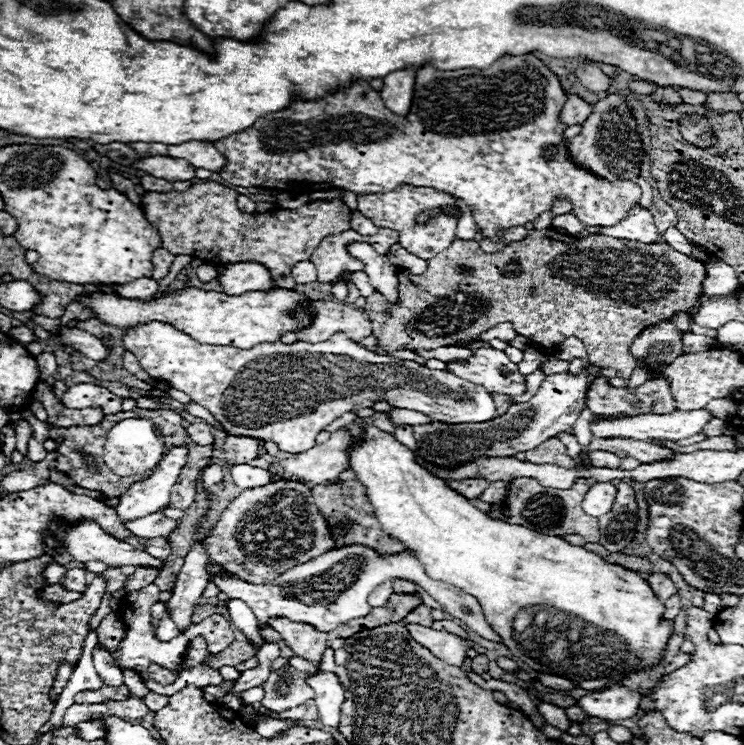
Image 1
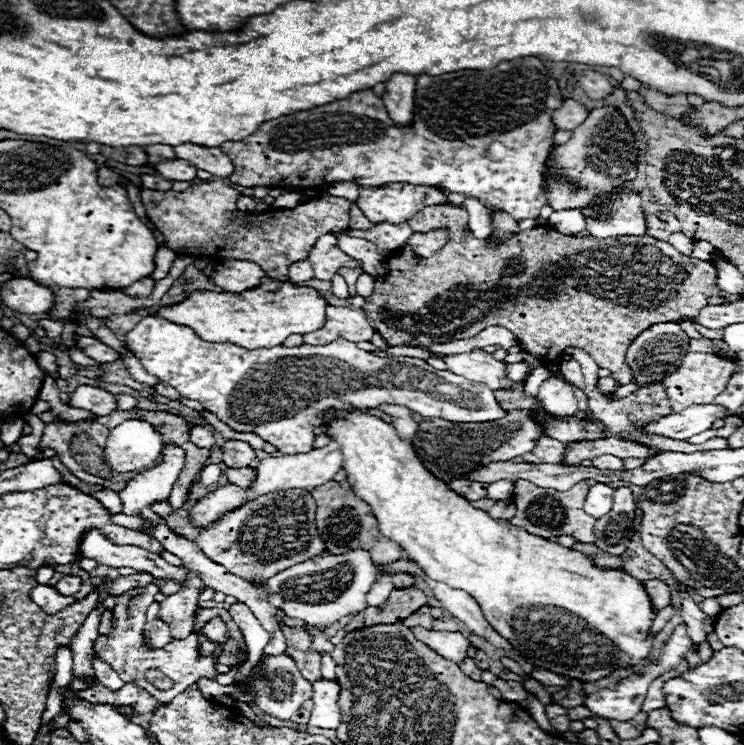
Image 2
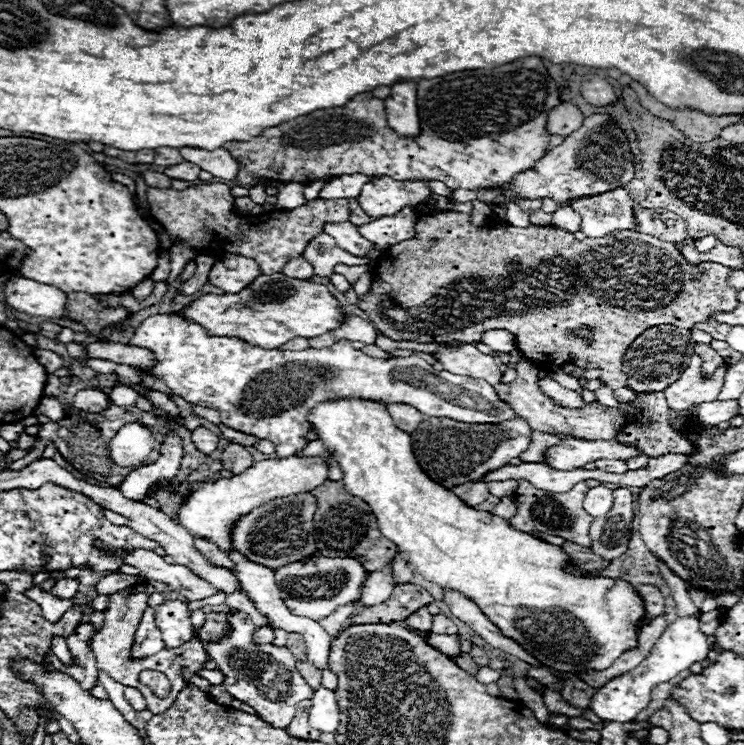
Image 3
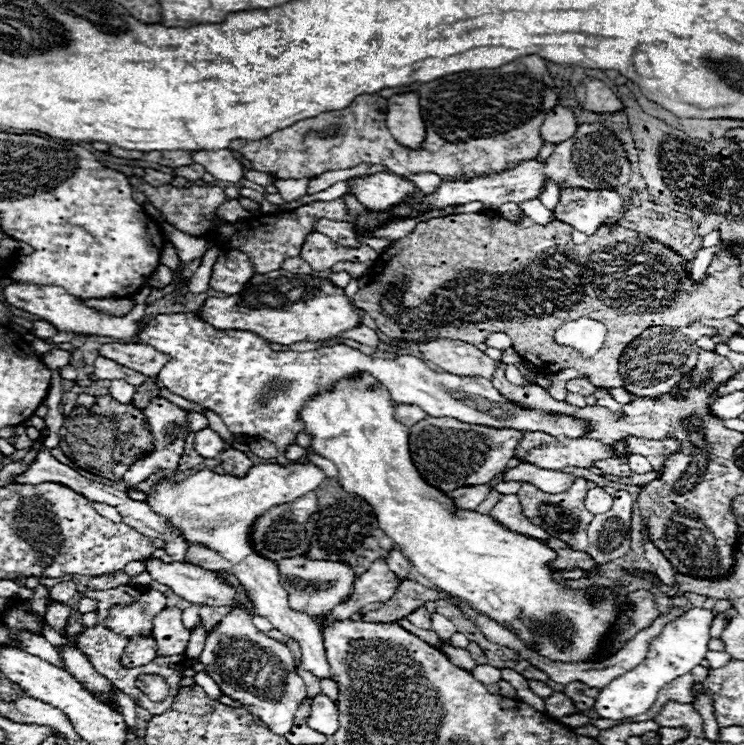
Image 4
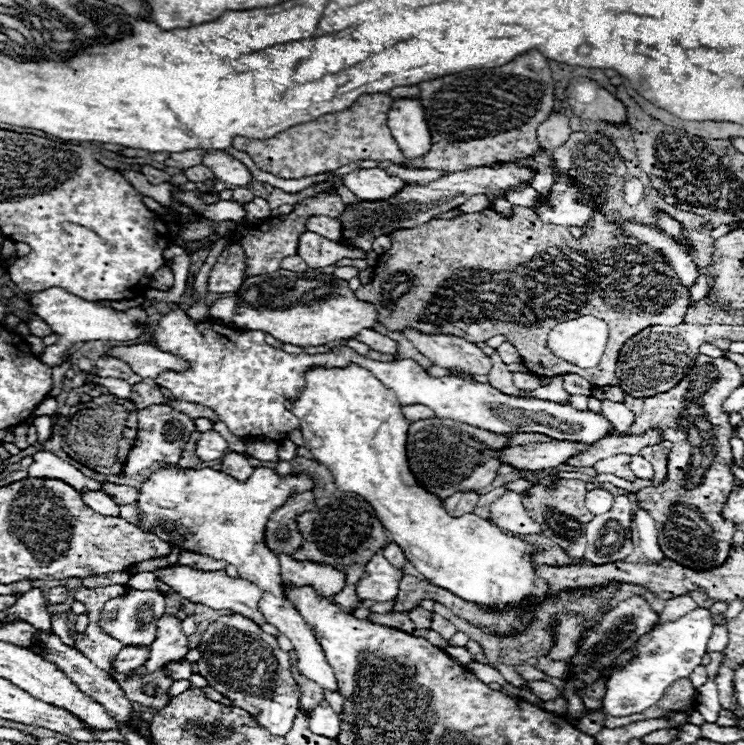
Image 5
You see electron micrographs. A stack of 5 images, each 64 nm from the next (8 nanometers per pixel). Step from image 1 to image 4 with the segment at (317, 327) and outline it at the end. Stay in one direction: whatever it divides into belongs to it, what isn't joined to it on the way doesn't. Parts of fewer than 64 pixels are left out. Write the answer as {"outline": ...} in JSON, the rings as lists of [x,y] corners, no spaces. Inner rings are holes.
{"outline":[[[358,326],[354,330],[348,330],[344,334],[340,334],[342,338],[352,338],[352,340],[358,340],[360,344],[366,344],[366,346],[378,346],[380,344],[380,338],[378,334],[370,328],[370,326]]]}

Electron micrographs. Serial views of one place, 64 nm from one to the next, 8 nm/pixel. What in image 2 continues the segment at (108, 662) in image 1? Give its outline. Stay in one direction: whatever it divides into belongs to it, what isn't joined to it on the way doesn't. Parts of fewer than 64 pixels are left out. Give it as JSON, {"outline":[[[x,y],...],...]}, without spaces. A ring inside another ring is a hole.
{"outline":[[[94,658],[94,670],[98,683],[104,684],[108,690],[118,692],[124,686],[124,682],[122,682],[118,674],[106,662],[102,662],[100,658]]]}

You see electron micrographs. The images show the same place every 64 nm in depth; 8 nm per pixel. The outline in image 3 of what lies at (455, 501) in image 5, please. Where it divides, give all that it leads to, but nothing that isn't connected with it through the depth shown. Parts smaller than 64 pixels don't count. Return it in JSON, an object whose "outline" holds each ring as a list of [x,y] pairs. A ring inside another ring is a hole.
{"outline":[[[466,482],[466,484],[460,484],[460,486],[452,488],[452,492],[472,508],[482,504],[490,496],[488,486],[484,482]]]}

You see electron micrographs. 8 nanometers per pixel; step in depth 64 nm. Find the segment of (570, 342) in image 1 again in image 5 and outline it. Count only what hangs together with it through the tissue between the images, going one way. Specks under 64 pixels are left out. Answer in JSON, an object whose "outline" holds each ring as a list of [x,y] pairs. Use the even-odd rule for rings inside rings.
{"outline":[[[662,442],[658,446],[648,446],[642,450],[642,456],[650,460],[650,464],[654,466],[654,482],[656,484],[664,484],[666,476],[668,476],[668,454],[672,450],[670,442]]]}

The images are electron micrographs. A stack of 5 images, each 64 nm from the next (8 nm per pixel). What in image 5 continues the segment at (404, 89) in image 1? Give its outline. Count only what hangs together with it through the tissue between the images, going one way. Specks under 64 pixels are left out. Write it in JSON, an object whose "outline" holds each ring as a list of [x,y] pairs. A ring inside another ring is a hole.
{"outline":[[[398,98],[388,112],[388,126],[398,142],[404,158],[420,158],[432,146],[430,128],[424,118],[420,100]]]}

